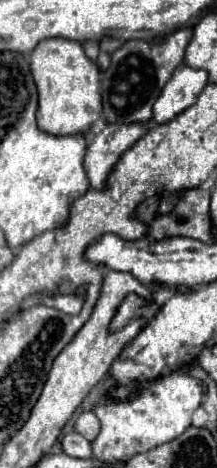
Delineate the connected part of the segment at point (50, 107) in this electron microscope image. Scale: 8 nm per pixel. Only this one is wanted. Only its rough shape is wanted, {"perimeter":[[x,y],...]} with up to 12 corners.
{"perimeter":[[64,37],[30,53],[38,127],[86,133],[100,117],[100,69]]}

